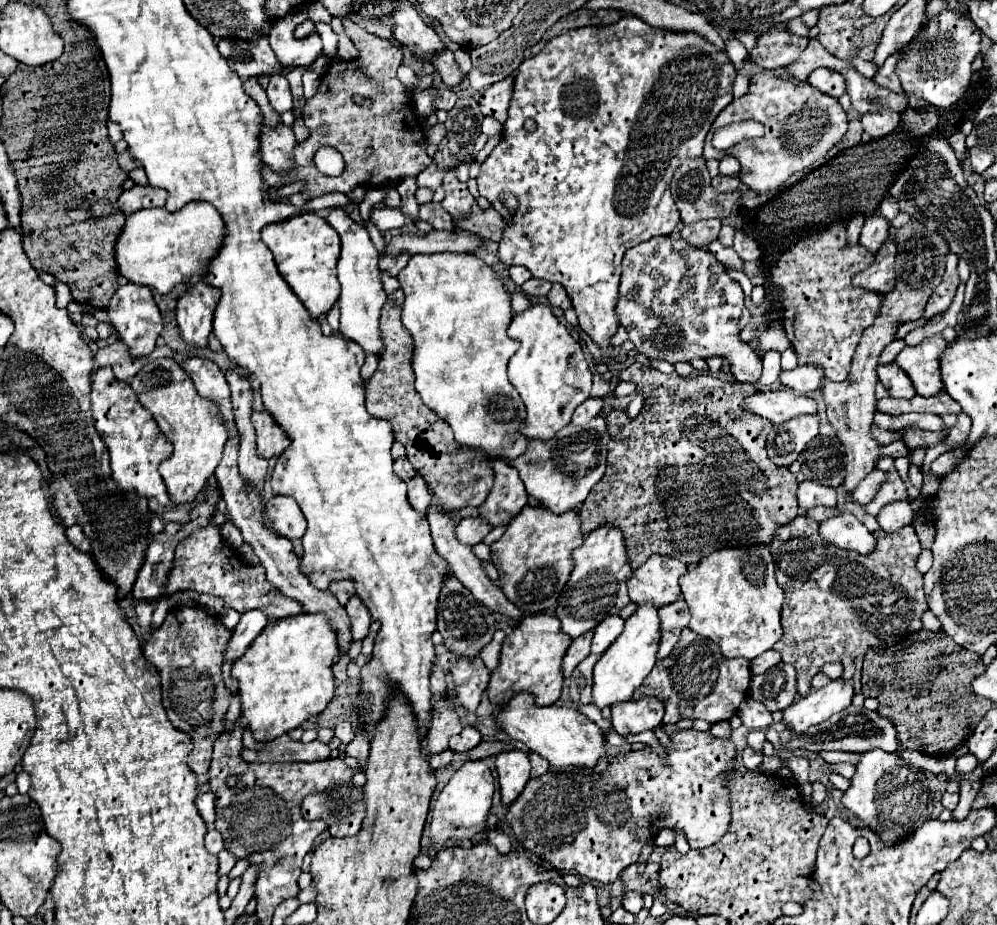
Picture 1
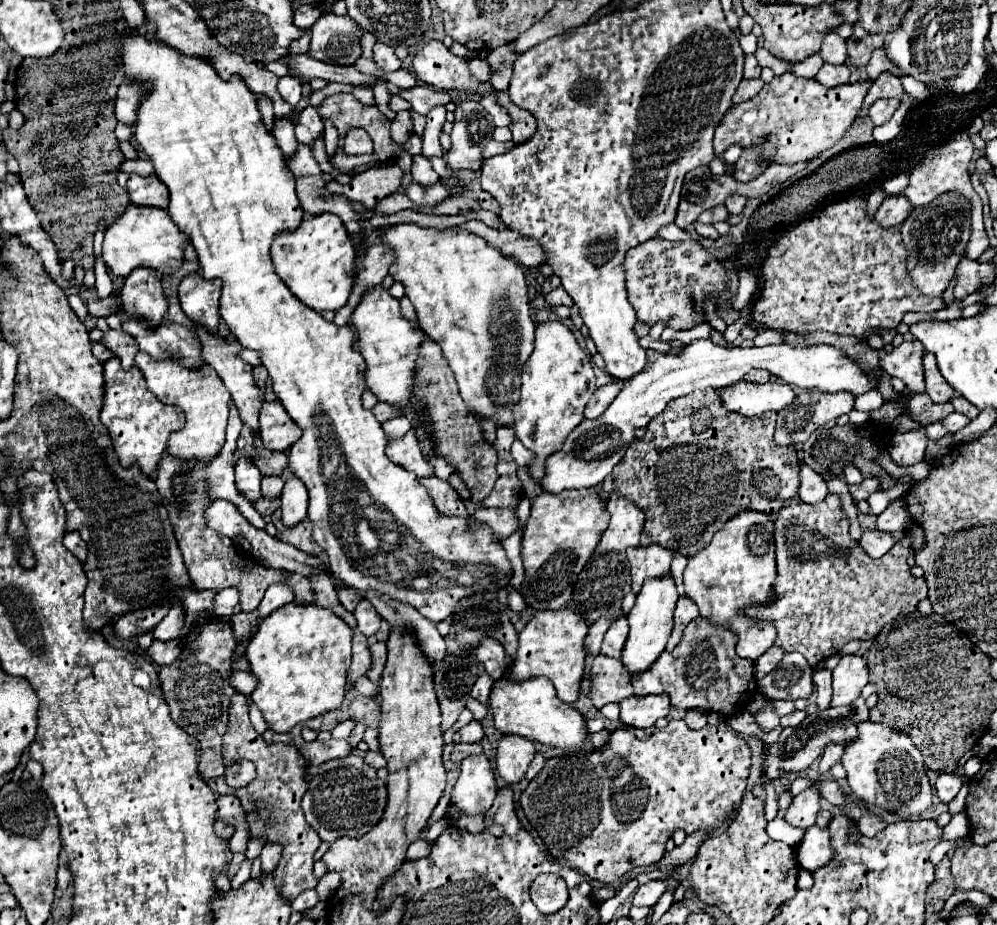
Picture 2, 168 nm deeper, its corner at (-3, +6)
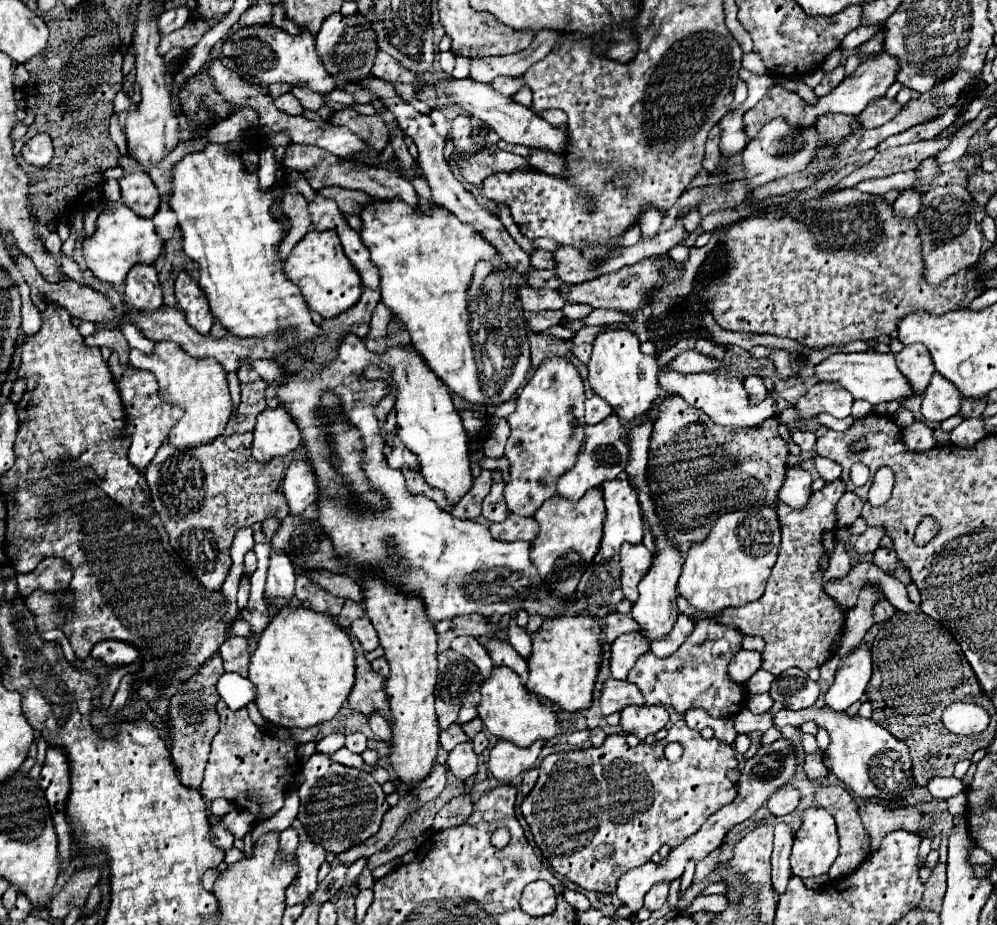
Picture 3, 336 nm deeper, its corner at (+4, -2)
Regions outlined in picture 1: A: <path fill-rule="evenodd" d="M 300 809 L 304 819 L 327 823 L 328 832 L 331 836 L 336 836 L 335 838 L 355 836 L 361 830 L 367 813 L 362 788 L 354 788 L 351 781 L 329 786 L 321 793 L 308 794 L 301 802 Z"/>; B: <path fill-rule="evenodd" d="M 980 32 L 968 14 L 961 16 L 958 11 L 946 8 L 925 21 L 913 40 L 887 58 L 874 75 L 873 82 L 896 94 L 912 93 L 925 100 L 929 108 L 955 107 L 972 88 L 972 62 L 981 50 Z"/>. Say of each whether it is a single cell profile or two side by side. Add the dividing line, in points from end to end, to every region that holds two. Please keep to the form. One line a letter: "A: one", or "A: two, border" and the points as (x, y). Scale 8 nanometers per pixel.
A: one
B: two, border (897, 53), (900, 54), (900, 58), (895, 64), (894, 71), (903, 92)

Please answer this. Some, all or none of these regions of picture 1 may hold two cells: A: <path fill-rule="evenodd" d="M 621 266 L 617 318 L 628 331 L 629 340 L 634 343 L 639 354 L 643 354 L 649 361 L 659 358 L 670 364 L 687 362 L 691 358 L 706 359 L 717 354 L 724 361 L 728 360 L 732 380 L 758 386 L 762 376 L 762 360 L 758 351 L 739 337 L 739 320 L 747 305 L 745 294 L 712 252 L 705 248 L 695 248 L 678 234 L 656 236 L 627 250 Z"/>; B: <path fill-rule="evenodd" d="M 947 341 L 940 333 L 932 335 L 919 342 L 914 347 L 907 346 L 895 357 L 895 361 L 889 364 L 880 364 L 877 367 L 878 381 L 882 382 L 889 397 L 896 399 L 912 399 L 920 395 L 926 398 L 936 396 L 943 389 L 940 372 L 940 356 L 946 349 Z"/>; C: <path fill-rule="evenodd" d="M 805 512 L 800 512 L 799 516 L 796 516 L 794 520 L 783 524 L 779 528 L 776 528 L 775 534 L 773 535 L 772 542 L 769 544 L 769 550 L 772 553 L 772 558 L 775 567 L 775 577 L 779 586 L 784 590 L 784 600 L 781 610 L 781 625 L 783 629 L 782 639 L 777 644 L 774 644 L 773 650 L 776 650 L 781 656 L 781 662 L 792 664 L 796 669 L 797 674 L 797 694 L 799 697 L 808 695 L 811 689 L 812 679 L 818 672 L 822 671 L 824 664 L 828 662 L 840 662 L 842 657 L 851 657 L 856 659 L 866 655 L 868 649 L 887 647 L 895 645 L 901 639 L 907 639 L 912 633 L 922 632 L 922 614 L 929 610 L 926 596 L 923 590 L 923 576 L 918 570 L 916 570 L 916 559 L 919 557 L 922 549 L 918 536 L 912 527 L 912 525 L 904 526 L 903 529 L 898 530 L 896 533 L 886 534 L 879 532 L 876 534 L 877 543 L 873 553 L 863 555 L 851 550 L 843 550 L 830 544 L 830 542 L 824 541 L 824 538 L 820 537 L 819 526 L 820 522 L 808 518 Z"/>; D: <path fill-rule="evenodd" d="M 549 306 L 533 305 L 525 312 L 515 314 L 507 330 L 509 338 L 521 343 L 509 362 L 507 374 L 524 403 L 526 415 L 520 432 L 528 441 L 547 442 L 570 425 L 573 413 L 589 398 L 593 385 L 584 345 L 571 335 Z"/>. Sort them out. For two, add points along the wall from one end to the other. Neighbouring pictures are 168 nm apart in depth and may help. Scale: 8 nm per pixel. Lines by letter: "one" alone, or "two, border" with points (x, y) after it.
A: one
B: two, border (895, 361), (907, 375), (917, 394)
C: one
D: one

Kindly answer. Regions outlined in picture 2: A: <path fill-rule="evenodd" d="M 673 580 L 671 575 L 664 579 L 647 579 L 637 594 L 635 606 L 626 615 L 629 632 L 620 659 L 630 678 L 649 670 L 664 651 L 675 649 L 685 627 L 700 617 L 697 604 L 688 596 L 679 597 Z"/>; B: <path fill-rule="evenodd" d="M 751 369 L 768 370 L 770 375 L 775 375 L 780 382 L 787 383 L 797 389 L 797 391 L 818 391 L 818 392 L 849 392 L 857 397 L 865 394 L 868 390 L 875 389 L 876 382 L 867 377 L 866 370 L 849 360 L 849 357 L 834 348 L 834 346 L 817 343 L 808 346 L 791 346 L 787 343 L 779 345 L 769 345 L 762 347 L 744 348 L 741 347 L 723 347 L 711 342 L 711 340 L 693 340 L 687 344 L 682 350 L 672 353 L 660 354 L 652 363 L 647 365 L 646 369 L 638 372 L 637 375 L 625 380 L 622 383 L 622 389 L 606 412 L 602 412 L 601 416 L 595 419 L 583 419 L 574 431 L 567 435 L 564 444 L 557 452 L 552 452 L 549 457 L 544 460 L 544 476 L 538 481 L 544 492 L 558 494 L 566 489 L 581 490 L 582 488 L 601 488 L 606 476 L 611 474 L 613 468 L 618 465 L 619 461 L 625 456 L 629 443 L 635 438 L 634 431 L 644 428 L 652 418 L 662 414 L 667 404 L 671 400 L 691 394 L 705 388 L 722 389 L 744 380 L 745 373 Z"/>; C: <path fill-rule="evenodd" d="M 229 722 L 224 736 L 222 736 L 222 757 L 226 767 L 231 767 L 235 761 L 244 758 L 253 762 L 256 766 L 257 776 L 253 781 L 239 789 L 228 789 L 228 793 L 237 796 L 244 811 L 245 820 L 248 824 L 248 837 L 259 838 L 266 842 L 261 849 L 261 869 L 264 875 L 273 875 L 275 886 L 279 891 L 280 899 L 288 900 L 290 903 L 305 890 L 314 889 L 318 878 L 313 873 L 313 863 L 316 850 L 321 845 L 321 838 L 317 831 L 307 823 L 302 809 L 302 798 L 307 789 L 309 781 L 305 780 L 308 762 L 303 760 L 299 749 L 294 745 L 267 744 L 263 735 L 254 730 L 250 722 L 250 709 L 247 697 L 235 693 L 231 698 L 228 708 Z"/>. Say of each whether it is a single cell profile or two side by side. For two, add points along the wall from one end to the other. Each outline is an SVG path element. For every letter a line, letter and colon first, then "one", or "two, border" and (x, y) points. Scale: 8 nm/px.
A: two, border (680, 597), (675, 601), (673, 625), (666, 641), (666, 650)
B: one
C: two, border (266, 842), (276, 843), (281, 848), (278, 861), (273, 868), (273, 874)

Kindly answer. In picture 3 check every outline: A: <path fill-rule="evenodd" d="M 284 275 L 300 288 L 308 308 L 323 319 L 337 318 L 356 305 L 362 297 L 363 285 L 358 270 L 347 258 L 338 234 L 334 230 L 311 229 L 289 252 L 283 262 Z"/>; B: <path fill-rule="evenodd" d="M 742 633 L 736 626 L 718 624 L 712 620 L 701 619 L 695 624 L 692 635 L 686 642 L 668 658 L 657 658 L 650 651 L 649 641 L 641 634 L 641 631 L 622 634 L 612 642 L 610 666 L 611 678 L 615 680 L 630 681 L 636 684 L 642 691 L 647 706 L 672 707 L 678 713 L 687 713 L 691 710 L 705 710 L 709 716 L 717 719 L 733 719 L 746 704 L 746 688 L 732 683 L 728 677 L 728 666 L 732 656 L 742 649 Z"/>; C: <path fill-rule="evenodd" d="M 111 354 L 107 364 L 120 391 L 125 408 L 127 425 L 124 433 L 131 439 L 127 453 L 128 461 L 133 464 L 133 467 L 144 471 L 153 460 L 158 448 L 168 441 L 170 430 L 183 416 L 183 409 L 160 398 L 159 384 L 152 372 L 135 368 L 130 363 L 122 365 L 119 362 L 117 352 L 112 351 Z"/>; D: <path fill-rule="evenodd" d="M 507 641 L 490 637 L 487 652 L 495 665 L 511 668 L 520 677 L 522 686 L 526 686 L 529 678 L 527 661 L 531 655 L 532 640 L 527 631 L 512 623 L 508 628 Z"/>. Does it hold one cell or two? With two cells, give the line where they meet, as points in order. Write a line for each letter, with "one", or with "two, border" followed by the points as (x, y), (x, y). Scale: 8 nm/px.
A: one
B: two, border (648, 651), (628, 672), (627, 680)
C: one
D: two, border (506, 641), (517, 651), (527, 660)

